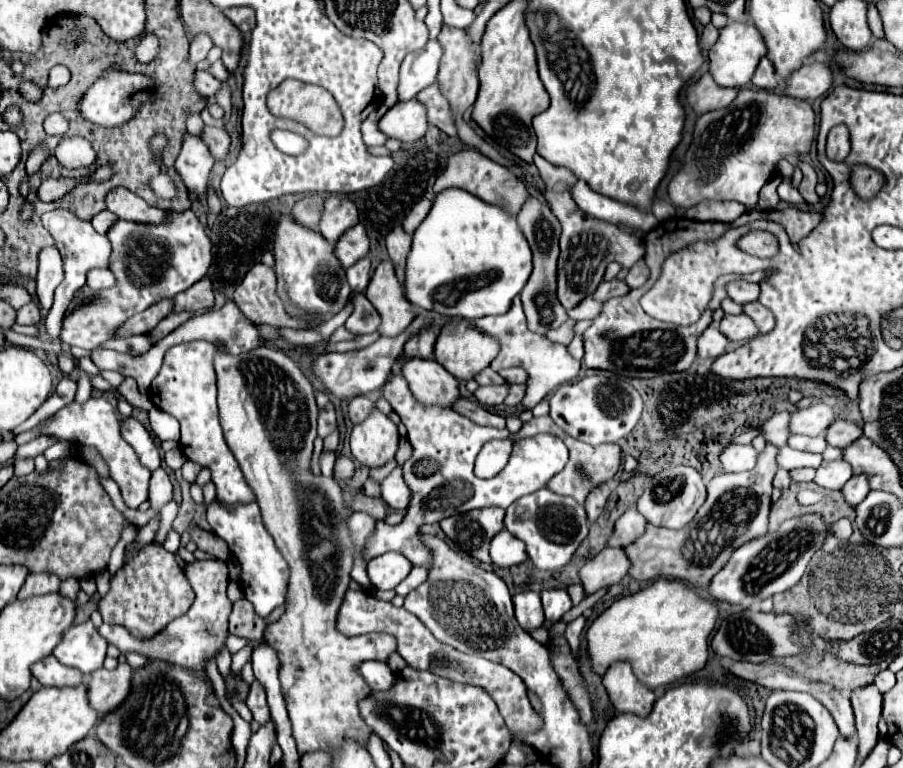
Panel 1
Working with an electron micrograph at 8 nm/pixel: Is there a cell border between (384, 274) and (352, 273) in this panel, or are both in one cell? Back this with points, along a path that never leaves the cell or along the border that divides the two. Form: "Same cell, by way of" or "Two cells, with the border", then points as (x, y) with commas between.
Two cells, with the border (365, 293), (367, 286), (369, 285), (370, 279), (372, 278), (372, 271), (374, 266)

